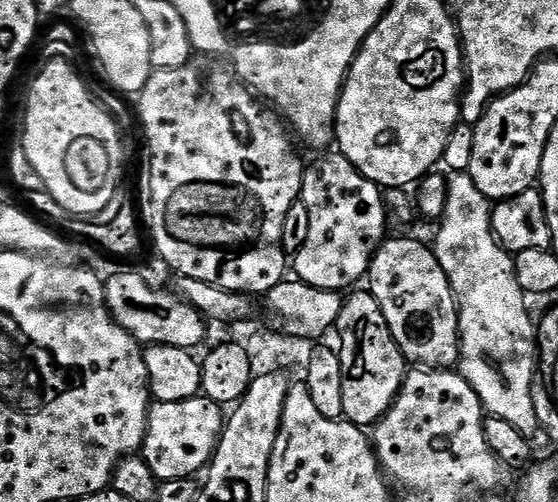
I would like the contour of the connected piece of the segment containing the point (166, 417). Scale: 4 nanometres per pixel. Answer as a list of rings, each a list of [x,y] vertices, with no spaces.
[[[201,394],[180,403],[155,403],[146,420],[146,441],[142,443],[141,455],[159,482],[197,477],[213,460],[218,441],[222,439],[223,427],[223,405]]]

